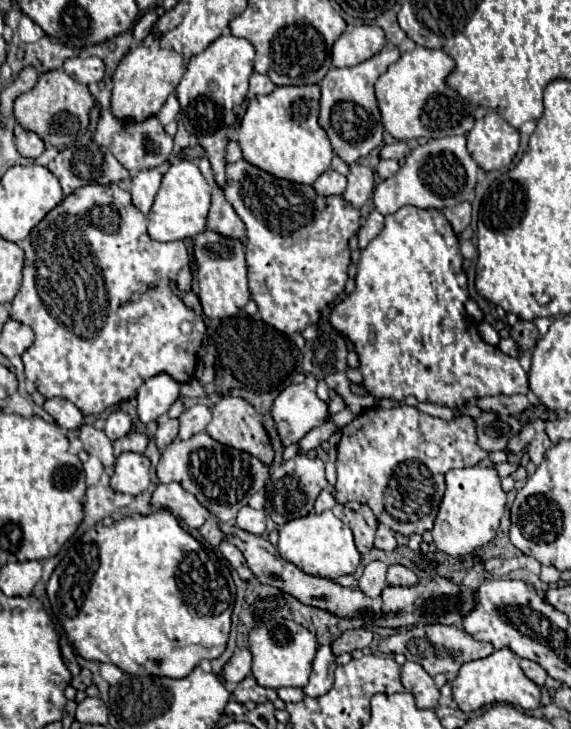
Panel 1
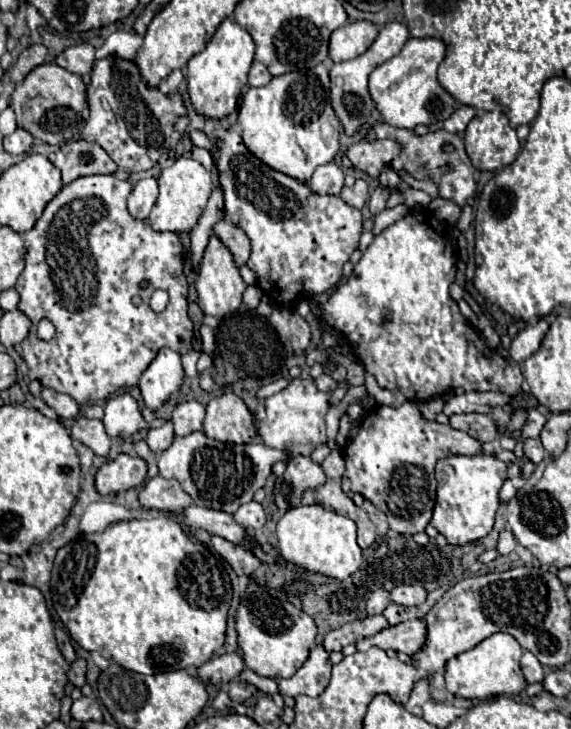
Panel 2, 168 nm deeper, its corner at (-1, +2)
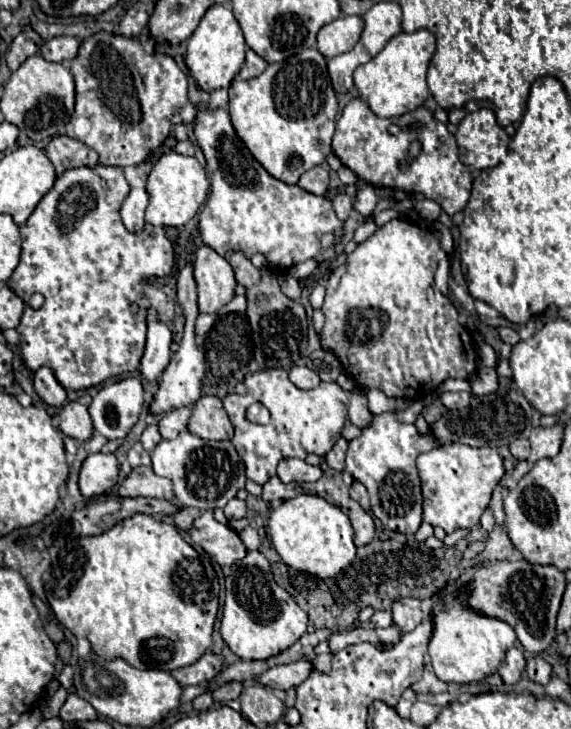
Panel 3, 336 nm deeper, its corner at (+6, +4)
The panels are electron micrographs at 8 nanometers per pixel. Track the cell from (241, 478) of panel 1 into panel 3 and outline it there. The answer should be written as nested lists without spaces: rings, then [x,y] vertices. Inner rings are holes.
[[[183,430],[173,440],[161,440],[157,448],[151,452],[153,470],[157,476],[165,476],[173,482],[175,498],[189,508],[199,510],[215,510],[223,508],[231,498],[235,498],[237,490],[241,490],[247,482],[245,466],[231,440],[225,442],[209,442],[203,440],[189,430]]]

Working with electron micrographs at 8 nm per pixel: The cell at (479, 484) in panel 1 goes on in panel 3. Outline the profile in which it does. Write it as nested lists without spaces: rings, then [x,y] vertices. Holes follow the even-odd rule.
[[[441,444],[417,458],[417,472],[423,490],[423,520],[441,526],[447,534],[457,528],[471,530],[479,524],[481,514],[489,506],[491,492],[505,474],[503,458],[491,446],[473,448],[467,444]]]

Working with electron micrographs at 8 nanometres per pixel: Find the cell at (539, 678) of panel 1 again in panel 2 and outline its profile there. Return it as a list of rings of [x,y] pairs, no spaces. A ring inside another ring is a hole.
[[[524,652],[522,660],[520,660],[520,666],[522,666],[522,674],[524,674],[524,678],[526,678],[528,684],[542,682],[544,676],[546,676],[544,666],[540,664],[540,660],[532,652]]]

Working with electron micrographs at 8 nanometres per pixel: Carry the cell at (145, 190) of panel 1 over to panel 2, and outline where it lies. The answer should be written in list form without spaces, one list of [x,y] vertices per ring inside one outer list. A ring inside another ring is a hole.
[[[152,176],[150,178],[142,178],[134,186],[132,194],[128,196],[130,214],[134,218],[138,218],[138,220],[146,220],[150,210],[152,210],[152,206],[154,206],[154,202],[156,202],[156,198],[158,198],[158,180],[152,178]]]

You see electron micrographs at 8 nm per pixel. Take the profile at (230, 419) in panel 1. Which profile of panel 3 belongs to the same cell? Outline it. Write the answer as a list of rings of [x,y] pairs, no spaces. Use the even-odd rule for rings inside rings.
[[[201,396],[187,424],[187,430],[203,440],[231,440],[233,424],[229,424],[229,416],[223,408],[223,402],[217,396]]]

